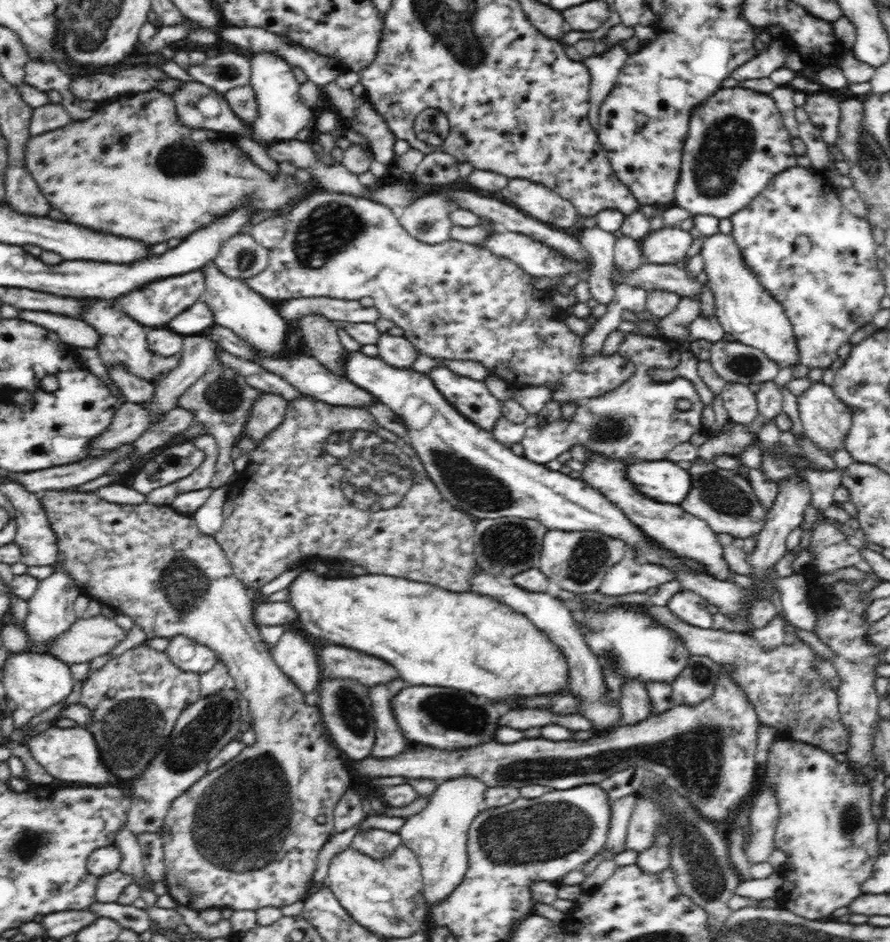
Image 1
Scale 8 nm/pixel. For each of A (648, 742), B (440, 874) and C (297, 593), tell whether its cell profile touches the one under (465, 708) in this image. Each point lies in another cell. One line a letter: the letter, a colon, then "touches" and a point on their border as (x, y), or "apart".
A: touches (453, 748)
B: apart
C: touches (460, 690)

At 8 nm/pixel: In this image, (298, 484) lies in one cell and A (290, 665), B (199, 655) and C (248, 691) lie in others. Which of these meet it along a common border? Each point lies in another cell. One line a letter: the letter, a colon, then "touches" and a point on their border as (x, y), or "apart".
A: apart
B: apart
C: touches (231, 565)

